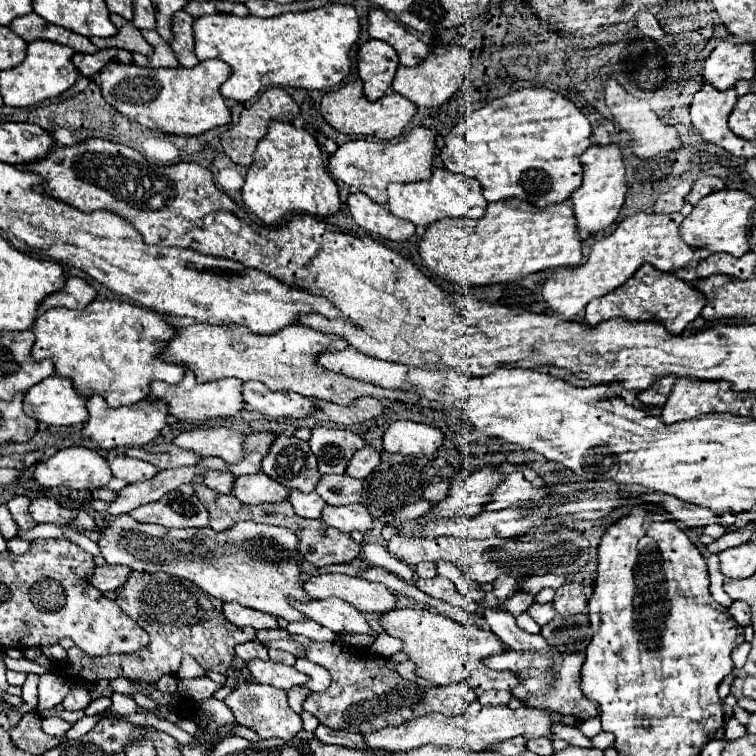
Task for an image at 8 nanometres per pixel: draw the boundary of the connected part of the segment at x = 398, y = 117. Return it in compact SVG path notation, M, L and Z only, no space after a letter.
M357 79L354 83L346 83L338 87L336 91L328 91L322 97L320 113L326 123L330 123L336 131L346 133L346 135L374 135L378 139L394 139L400 137L410 123L412 115L416 113L416 105L408 101L406 97L398 93L384 95L378 101L368 101L364 91L362 91L362 81Z

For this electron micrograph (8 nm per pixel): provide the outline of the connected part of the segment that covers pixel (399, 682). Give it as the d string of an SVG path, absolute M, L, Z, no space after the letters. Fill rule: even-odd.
M292 635L306 647L306 659L322 665L332 675L332 685L322 693L312 693L304 701L304 711L312 713L322 725L350 733L372 733L388 725L402 725L414 717L428 713L460 715L476 699L466 683L450 687L420 687L414 681L402 679L396 671L396 661L380 657L366 647L342 643L316 643L302 635Z

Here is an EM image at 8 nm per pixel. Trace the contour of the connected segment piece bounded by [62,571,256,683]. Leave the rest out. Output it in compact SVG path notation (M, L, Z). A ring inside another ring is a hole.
M132 571L126 585L118 591L116 603L128 613L144 631L150 635L150 643L146 649L128 653L128 655L106 655L106 657L90 657L78 647L68 649L68 665L62 669L68 677L80 677L90 683L100 679L116 679L128 677L146 683L156 683L162 675L176 675L184 655L192 655L202 669L226 673L234 659L234 647L256 639L256 630L243 627L232 631L222 613L222 601L210 597L206 591L198 589L198 585L172 577L168 573L138 573Z

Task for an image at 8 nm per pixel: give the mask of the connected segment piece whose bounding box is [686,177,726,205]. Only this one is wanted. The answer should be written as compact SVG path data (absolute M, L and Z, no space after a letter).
M702 177L702 179L694 181L692 191L688 193L686 201L688 201L690 205L696 205L702 197L706 197L706 195L710 195L710 193L714 193L714 191L720 191L720 189L724 189L724 187L726 187L726 185L724 185L724 181L722 181L720 177Z

